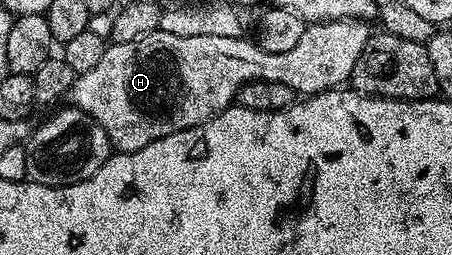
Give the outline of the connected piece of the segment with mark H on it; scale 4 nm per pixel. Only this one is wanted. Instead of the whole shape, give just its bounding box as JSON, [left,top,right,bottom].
[68,20,372,154]

